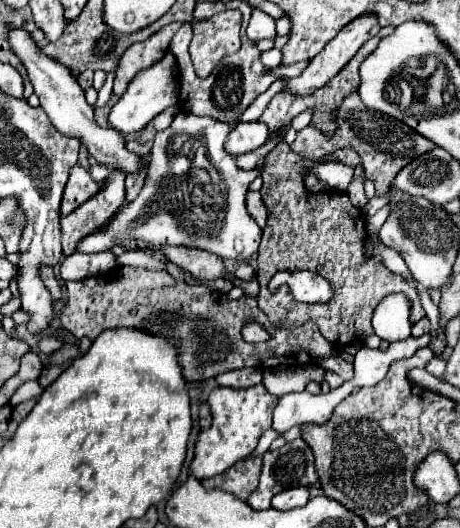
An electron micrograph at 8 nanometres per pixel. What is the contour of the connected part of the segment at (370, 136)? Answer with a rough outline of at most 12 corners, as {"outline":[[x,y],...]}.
{"outline":[[358,92],[336,108],[336,130],[306,126],[306,158],[352,148],[384,196],[412,158],[434,148],[404,122],[368,110]]}

